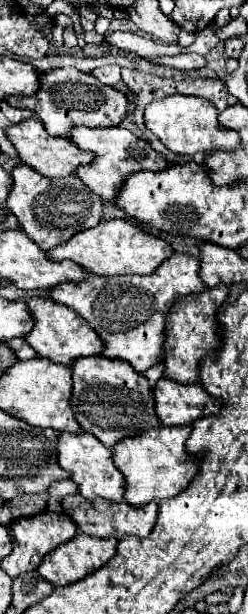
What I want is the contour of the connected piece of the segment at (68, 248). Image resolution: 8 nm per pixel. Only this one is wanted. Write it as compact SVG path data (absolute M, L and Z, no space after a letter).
M102 220L98 226L90 230L82 230L74 234L68 242L62 246L56 246L54 250L46 252L46 256L52 262L72 260L84 270L98 274L98 276L114 276L114 274L152 274L166 258L170 258L174 252L168 242L162 238L156 238L148 232L142 232L140 228L132 226L128 220Z

